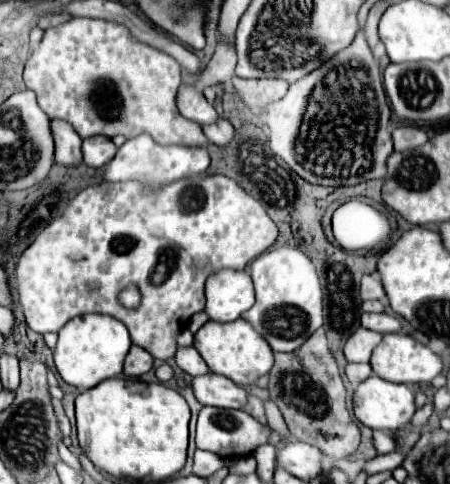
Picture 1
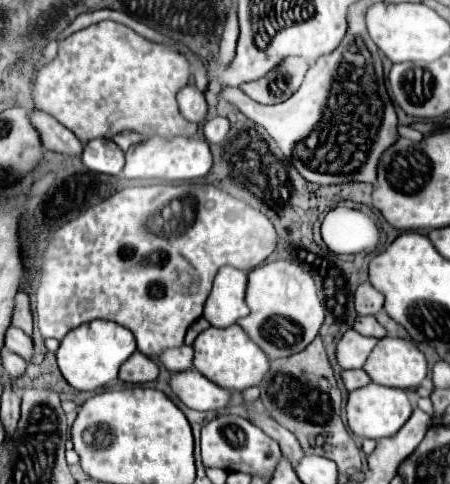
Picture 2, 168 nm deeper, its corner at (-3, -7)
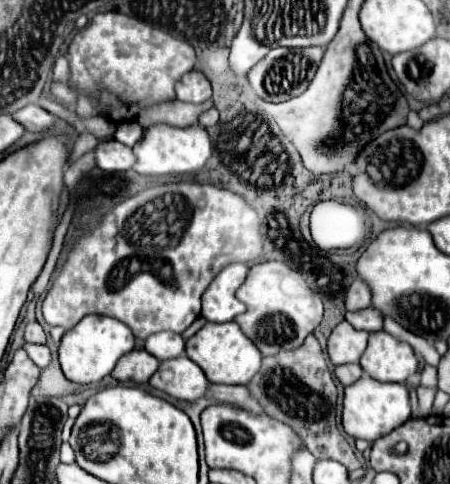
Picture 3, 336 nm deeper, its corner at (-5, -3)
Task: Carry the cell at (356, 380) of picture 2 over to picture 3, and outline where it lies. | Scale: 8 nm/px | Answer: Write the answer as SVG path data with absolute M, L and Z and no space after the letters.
M344 364L344 366L336 366L334 374L338 376L338 380L340 380L344 386L350 386L350 384L354 384L354 380L358 380L364 372L362 372L362 366L360 366L360 364Z

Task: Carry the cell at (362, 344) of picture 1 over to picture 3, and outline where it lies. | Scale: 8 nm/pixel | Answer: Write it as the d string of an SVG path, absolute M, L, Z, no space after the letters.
M346 320L340 322L328 338L328 356L332 364L340 366L358 362L368 346L368 336L368 332L352 328Z

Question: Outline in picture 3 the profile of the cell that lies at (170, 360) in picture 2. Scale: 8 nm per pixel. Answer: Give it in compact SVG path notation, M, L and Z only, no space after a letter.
M160 332L160 334L150 336L150 340L146 340L146 352L150 352L160 362L164 362L170 358L186 356L186 342L182 340L180 334Z

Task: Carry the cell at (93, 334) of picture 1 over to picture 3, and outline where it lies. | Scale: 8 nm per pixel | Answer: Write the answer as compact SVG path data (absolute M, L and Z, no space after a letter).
M92 314L92 316L86 316L84 320L80 320L72 330L68 330L62 336L58 354L60 354L60 364L64 370L64 376L70 382L92 384L92 382L100 382L104 376L108 376L114 370L116 362L132 350L134 350L134 334L126 324L122 324L116 318Z

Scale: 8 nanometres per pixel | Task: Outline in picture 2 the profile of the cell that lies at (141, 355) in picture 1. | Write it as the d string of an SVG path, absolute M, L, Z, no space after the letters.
M134 352L122 366L120 366L120 374L118 378L130 384L144 384L144 382L152 382L158 378L158 364L144 356L142 352Z

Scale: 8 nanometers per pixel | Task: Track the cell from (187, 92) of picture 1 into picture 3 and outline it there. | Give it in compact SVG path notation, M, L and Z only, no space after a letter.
M190 70L182 76L182 80L176 84L176 96L182 102L190 104L202 104L212 96L212 88L208 78L202 72Z

